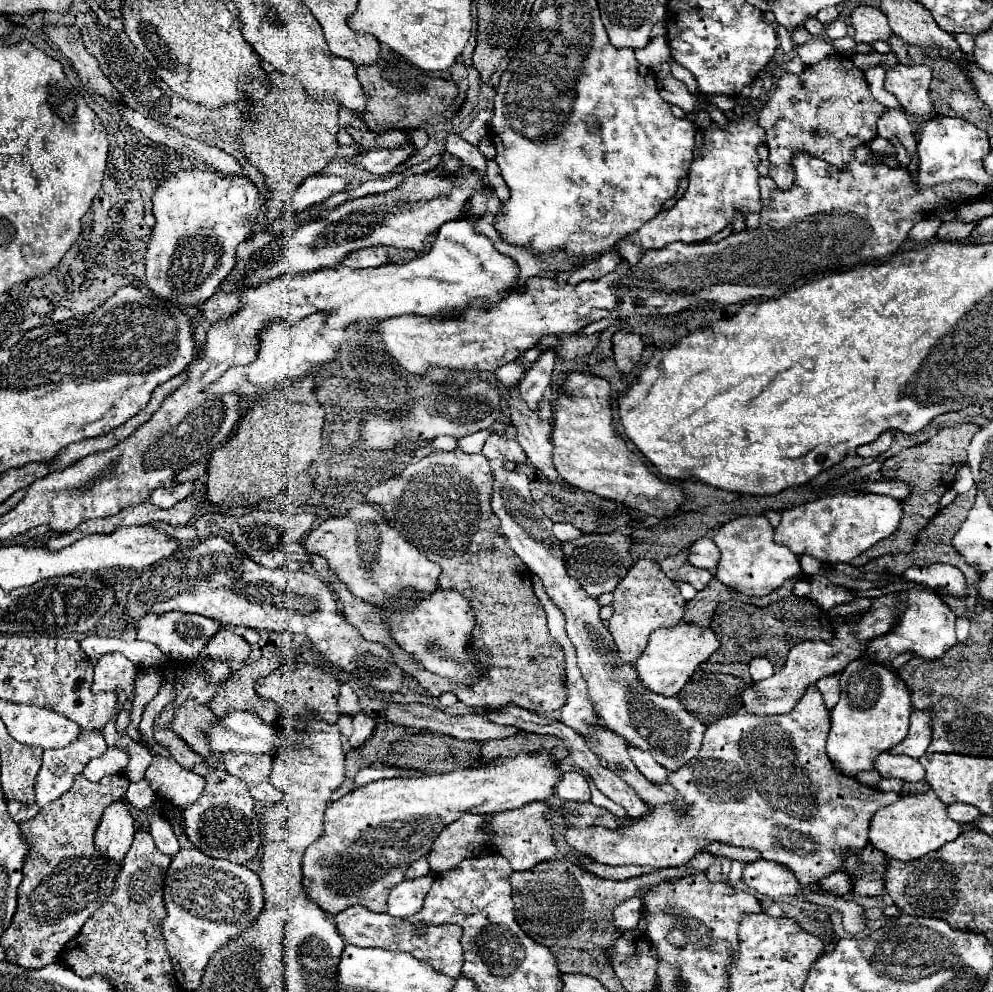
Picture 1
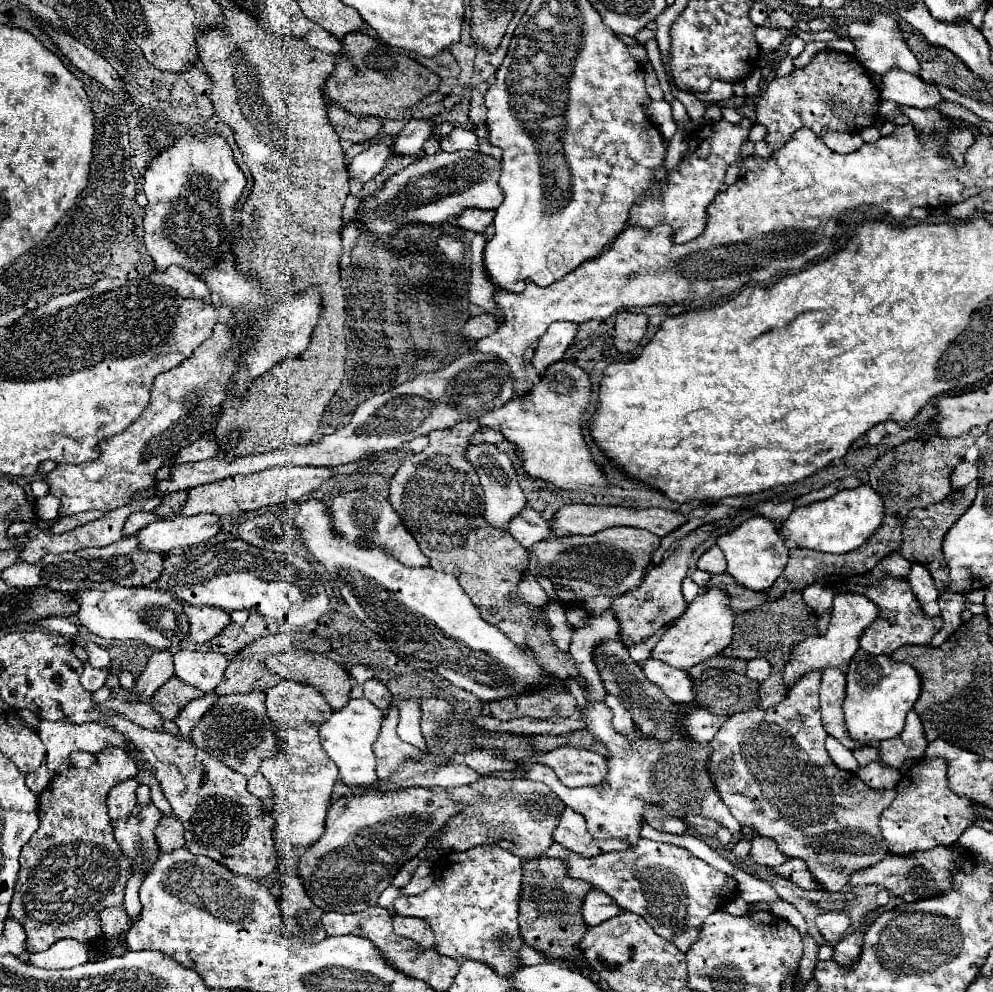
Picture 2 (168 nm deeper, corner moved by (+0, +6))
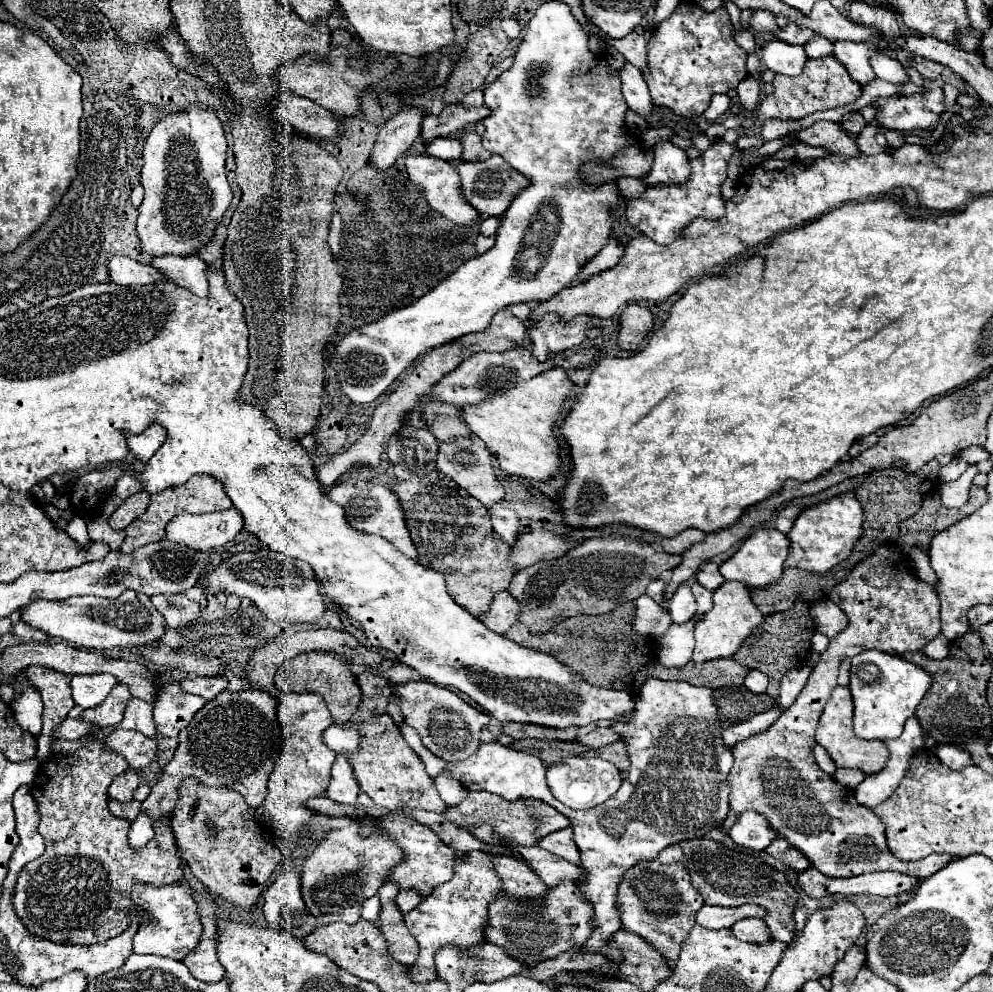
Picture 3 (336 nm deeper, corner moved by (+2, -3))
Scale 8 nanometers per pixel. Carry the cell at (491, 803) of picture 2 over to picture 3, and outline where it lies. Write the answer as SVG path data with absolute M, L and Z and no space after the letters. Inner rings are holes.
M468 791L466 799L460 805L448 807L444 811L444 817L448 817L452 823L456 823L458 827L470 829L482 823L490 823L494 833L508 843L516 843L522 847L532 847L536 843L540 843L540 839L552 831L570 827L570 819L564 817L562 813L558 813L554 807L550 807L548 803L542 803L538 799L518 799L518 801L508 801L502 799L494 793L488 791Z

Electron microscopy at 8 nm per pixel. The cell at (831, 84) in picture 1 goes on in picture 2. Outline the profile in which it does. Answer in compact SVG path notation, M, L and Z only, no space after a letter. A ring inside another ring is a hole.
M822 50L808 66L794 70L784 78L774 78L766 92L756 100L756 122L768 128L766 140L774 150L782 148L790 136L808 126L816 134L822 128L832 128L838 132L856 132L872 126L878 112L880 92L870 80L870 74L856 62L852 54Z

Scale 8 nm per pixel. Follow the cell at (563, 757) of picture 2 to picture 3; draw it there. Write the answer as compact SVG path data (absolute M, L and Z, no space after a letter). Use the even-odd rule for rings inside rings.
M566 757L546 769L548 787L554 797L572 809L590 809L608 801L620 787L620 771L604 759L598 757Z

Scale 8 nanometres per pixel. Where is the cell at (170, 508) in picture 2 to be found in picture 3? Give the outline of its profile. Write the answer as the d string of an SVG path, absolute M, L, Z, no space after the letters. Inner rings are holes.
M194 475L184 485L178 485L178 487L172 487L172 489L164 489L164 491L154 493L150 497L148 509L138 519L134 519L130 523L130 527L126 529L126 539L124 539L122 547L120 547L120 551L130 553L136 547L162 541L168 521L172 517L176 517L176 515L182 515L182 513L214 513L214 511L226 511L226 509L232 509L232 507L234 505L230 501L230 497L226 495L222 481L218 481L218 479L210 477L210 475Z

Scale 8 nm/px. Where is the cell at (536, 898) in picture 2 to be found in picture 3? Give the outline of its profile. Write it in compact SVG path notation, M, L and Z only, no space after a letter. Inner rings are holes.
M496 857L496 871L502 877L504 893L514 899L544 899L548 891L548 885L526 863L512 857Z

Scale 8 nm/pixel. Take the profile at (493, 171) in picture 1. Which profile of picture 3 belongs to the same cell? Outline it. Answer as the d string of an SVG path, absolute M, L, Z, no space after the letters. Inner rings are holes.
M462 131L458 137L464 143L462 161L486 161L490 157L490 151L482 147L482 139L474 131Z

